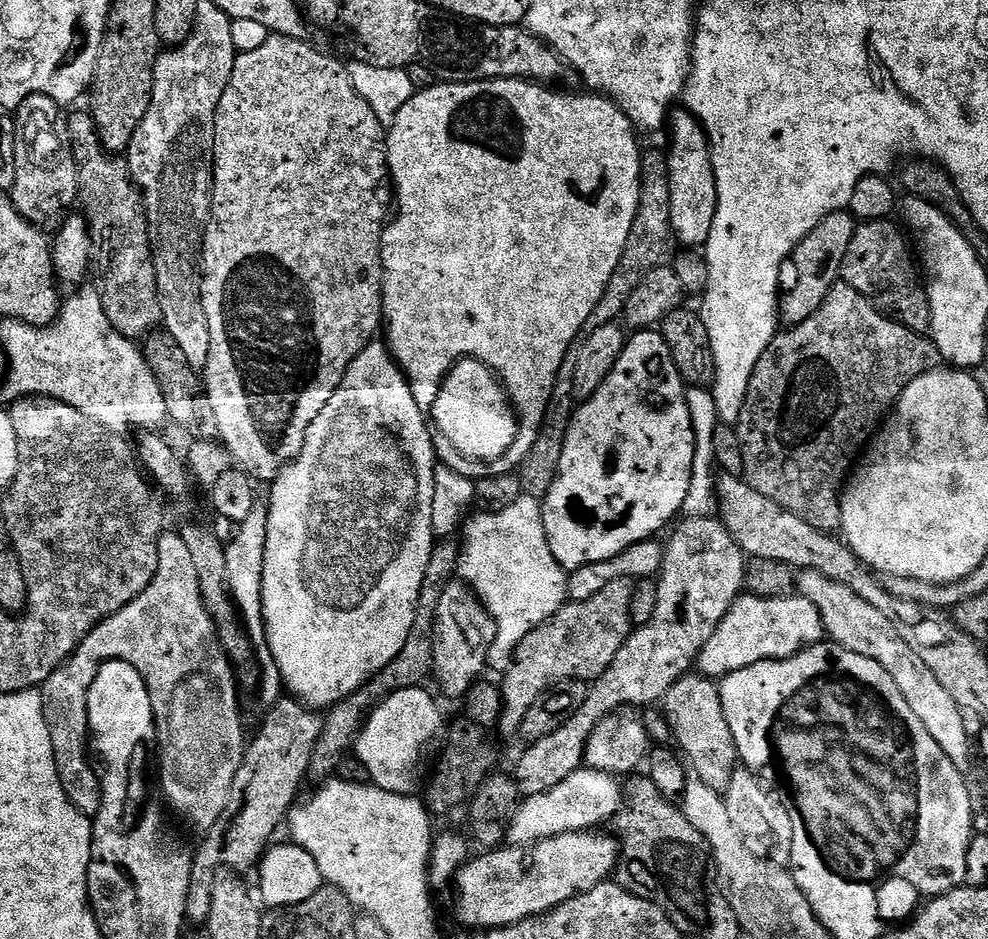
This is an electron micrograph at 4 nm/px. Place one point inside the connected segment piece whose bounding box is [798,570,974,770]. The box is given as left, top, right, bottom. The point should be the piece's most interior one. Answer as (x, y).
(848, 620)

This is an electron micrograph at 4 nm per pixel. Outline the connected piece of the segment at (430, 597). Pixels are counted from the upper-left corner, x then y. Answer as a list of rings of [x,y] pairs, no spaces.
[[[444,538],[433,547],[430,554],[430,566],[426,566],[426,578],[422,582],[422,590],[418,594],[418,606],[414,614],[414,626],[410,626],[410,638],[406,638],[406,646],[398,650],[398,658],[390,662],[374,678],[370,678],[363,686],[350,694],[333,708],[327,709],[323,717],[322,734],[318,734],[318,742],[314,746],[314,754],[310,758],[308,776],[316,782],[324,782],[337,775],[336,767],[344,760],[344,755],[353,751],[360,731],[371,716],[373,708],[377,708],[386,698],[407,688],[419,688],[434,672],[434,642],[436,641],[436,611],[438,602],[442,602],[442,594],[448,584],[457,579],[461,545],[455,539]]]

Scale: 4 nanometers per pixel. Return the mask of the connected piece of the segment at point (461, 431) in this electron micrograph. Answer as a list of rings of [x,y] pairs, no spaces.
[[[459,360],[448,372],[430,413],[435,431],[446,434],[458,450],[471,460],[497,460],[509,450],[516,437],[518,421],[504,385],[495,372],[480,360]]]

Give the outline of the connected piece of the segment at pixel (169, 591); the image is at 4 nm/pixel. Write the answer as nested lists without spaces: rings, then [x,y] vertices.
[[[165,531],[158,542],[158,570],[154,574],[154,578],[150,582],[150,586],[146,586],[146,590],[142,594],[138,594],[138,598],[134,598],[134,602],[130,602],[122,610],[118,610],[118,614],[114,614],[110,618],[106,618],[97,626],[81,642],[76,648],[74,655],[63,664],[58,670],[54,670],[54,674],[50,674],[50,678],[42,686],[42,695],[44,698],[44,717],[48,723],[50,730],[50,742],[54,746],[54,762],[58,766],[58,778],[62,778],[62,790],[66,790],[66,794],[70,798],[70,802],[81,812],[82,815],[89,818],[95,817],[96,811],[100,808],[100,780],[96,776],[95,767],[90,763],[90,733],[88,730],[88,695],[90,694],[90,686],[94,686],[94,678],[96,671],[101,664],[107,660],[121,660],[130,666],[134,666],[134,670],[138,670],[138,674],[142,674],[142,678],[148,687],[150,694],[150,702],[152,709],[156,715],[157,725],[164,726],[168,724],[168,732],[164,730],[157,731],[156,744],[158,745],[158,756],[160,752],[160,792],[164,795],[164,800],[181,816],[184,820],[189,820],[194,827],[207,832],[218,822],[218,818],[222,818],[222,814],[226,810],[226,802],[230,802],[230,790],[234,786],[234,774],[238,774],[238,766],[242,766],[244,761],[244,750],[246,747],[246,736],[244,740],[244,724],[240,721],[240,704],[236,701],[236,676],[232,673],[234,668],[233,661],[229,660],[227,652],[220,645],[220,633],[216,630],[216,623],[210,618],[210,614],[204,605],[202,598],[202,590],[198,586],[198,570],[194,570],[194,558],[190,554],[190,550],[186,546],[183,535],[179,531]]]

